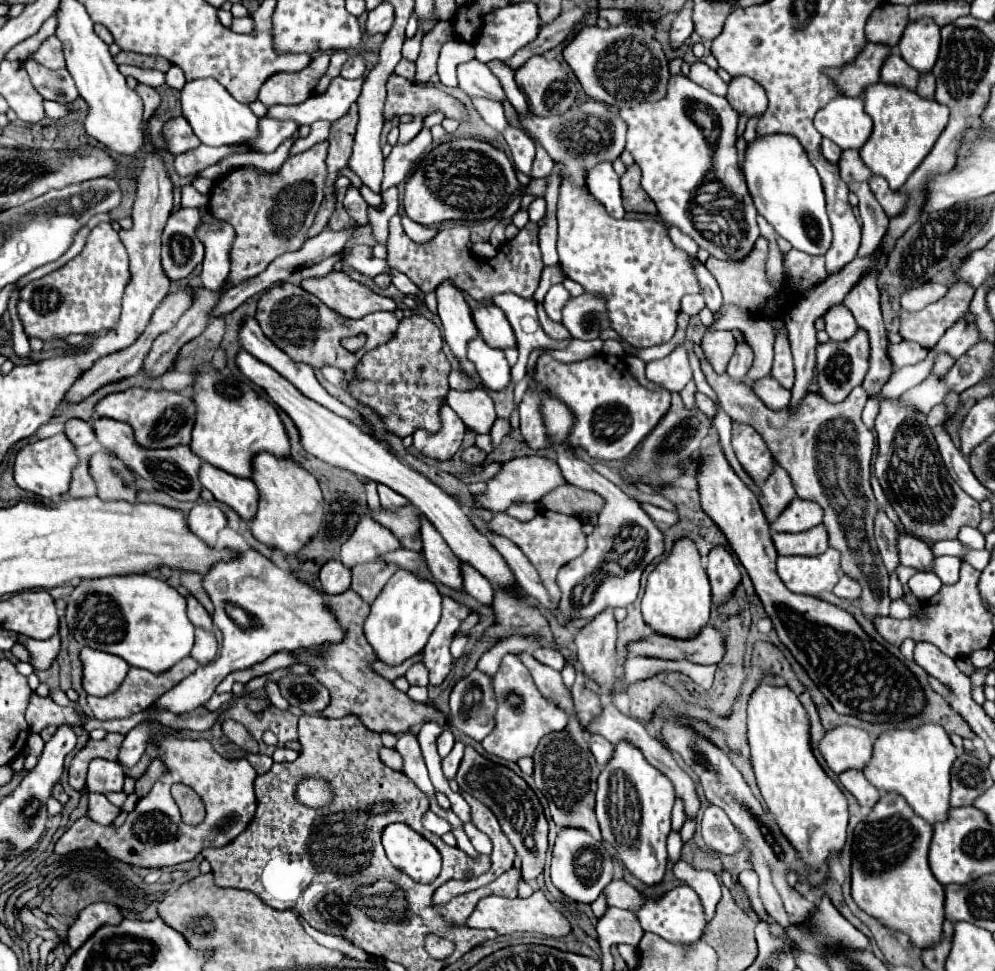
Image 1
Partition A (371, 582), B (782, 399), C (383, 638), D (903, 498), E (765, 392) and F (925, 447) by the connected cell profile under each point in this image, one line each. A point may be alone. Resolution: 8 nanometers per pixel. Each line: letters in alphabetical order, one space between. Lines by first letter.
A
B E
C
D F

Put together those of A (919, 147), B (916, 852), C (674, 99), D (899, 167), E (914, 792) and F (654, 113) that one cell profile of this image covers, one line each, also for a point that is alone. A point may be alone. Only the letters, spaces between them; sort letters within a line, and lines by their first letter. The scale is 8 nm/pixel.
A D
B
C F
E

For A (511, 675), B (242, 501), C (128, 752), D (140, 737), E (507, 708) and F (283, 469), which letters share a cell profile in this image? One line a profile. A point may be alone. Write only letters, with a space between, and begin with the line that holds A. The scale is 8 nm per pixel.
A E
B
C D
F

